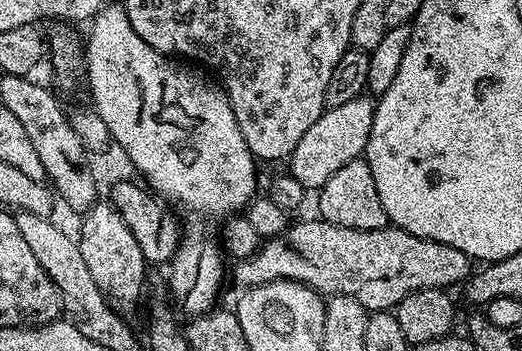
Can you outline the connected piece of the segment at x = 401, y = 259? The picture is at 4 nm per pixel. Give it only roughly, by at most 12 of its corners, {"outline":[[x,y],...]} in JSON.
{"outline":[[295,221],[236,263],[367,312],[464,283],[471,260],[387,224]]}

